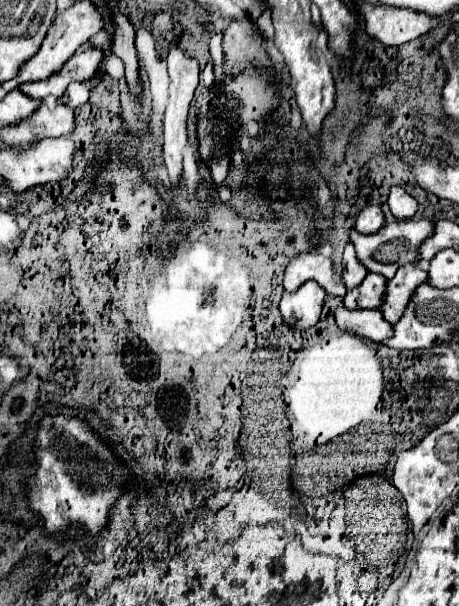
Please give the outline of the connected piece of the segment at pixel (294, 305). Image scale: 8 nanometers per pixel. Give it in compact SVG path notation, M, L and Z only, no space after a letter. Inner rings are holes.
M313 280L305 282L299 288L299 292L293 294L285 292L279 304L283 322L295 330L307 330L315 326L323 310L323 300L325 300L325 290Z

